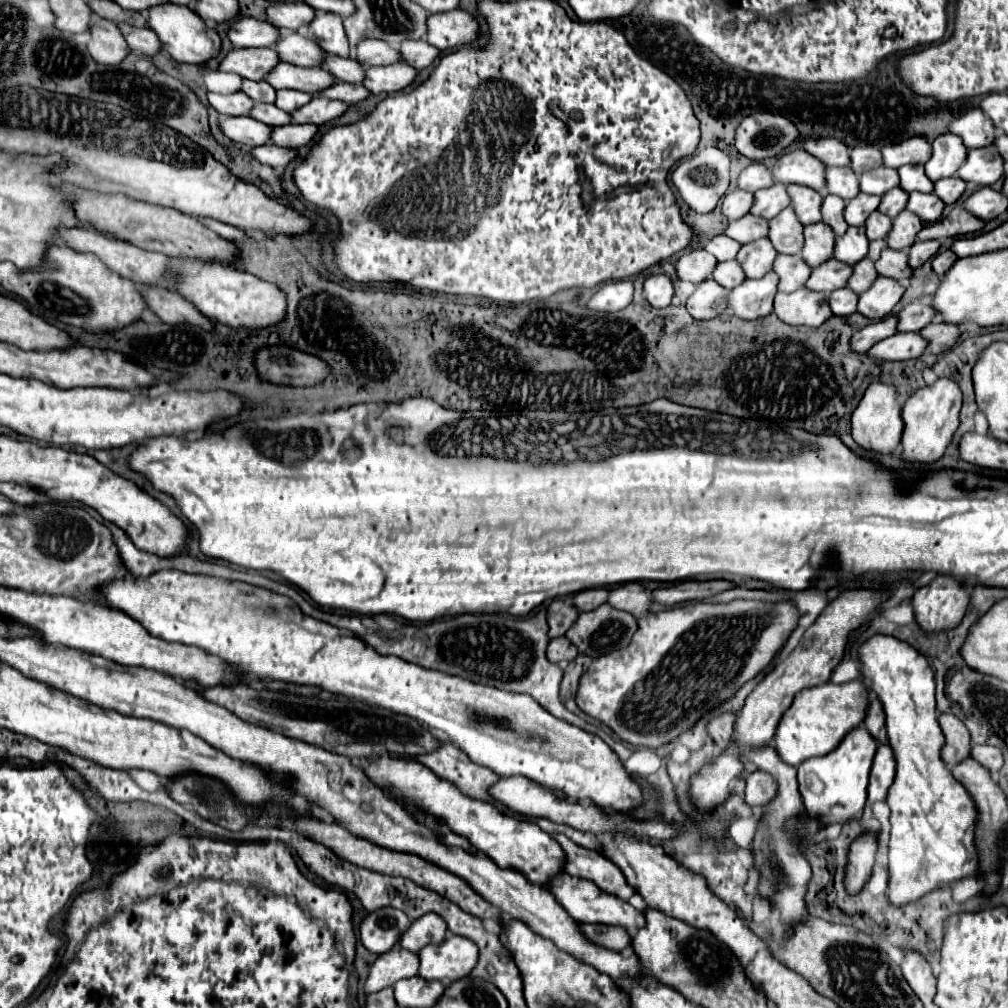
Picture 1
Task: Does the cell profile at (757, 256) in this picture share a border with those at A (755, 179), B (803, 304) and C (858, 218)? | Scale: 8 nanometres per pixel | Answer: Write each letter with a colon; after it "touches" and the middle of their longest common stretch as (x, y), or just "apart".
A: apart
B: apart
C: apart

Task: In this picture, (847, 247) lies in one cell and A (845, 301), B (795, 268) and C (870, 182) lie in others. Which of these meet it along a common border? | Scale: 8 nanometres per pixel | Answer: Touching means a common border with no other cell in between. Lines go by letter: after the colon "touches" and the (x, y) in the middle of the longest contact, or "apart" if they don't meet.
A: apart
B: apart
C: apart

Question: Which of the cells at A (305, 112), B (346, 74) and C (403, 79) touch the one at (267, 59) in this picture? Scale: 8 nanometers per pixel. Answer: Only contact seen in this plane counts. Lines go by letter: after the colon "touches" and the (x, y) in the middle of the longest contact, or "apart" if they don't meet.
A: apart
B: apart
C: apart

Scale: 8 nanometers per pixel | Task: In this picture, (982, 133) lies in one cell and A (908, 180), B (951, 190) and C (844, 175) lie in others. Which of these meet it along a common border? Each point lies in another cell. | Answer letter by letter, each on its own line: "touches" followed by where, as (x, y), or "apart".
A: apart
B: apart
C: apart

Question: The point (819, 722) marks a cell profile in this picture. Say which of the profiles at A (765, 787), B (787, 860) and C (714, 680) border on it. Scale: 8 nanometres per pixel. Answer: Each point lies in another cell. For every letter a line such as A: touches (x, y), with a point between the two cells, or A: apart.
A: apart
B: touches (783, 760)
C: apart

